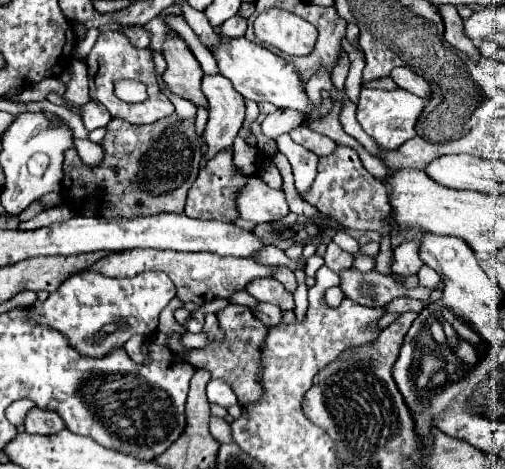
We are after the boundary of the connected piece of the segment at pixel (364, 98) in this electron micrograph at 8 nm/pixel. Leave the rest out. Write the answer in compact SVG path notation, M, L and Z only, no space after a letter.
M361 88L359 102L357 102L357 122L361 128L383 148L397 148L405 140L417 136L415 124L425 108L425 100L411 94L405 88L395 88L395 90L369 90Z

